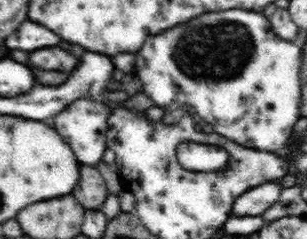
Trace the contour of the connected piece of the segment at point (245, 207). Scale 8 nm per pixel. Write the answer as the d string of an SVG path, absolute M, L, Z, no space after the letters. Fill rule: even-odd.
M283 178L275 179L247 190L235 200L230 215L253 217L265 213L271 205L279 201L281 192L287 188L283 186L282 181Z

